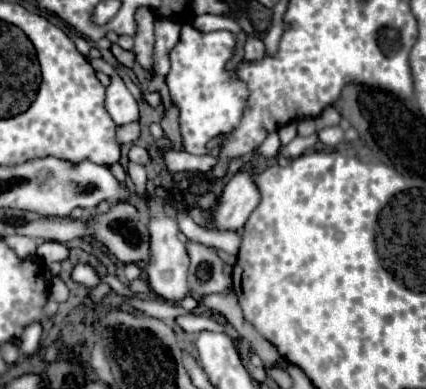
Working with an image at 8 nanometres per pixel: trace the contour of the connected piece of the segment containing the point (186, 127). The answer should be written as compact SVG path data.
M185 24L179 44L171 50L171 70L167 74L167 86L171 102L179 106L179 126L183 148L189 154L209 154L207 142L219 134L233 130L243 114L245 98L249 94L245 82L237 80L225 70L225 64L235 52L235 36L227 30L199 32Z

